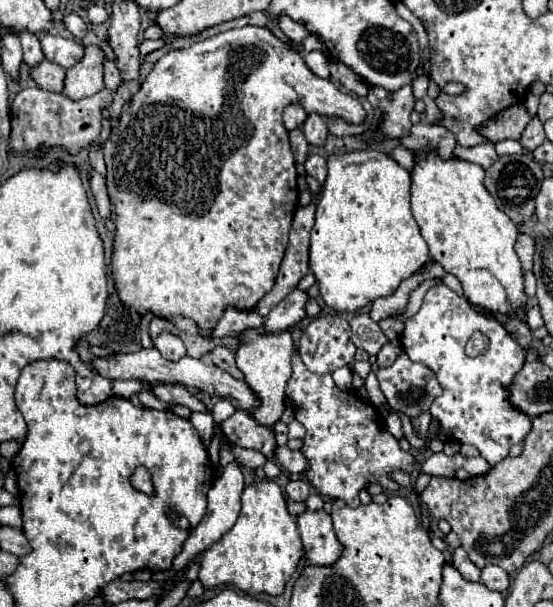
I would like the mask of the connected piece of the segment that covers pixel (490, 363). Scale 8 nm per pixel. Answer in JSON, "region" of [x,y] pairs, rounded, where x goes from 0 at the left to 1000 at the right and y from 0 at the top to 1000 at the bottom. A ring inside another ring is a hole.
{"region":[[[796,468],[770,481],[756,517],[731,530],[723,560],[741,593],[763,596],[788,613],[803,646],[781,662],[778,682],[796,692],[799,705],[807,705],[817,722],[861,735],[886,768],[911,758],[922,735],[940,731],[951,722],[962,695],[919,662],[922,633],[948,603],[948,573],[926,560],[908,534],[857,514],[843,491],[832,491],[807,468]],[[857,544],[882,554],[886,573],[872,586],[846,590],[839,583],[839,567]]]}

